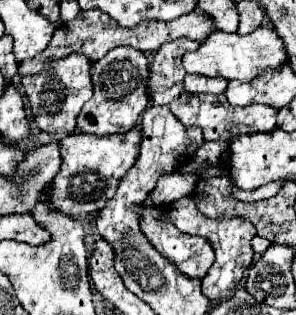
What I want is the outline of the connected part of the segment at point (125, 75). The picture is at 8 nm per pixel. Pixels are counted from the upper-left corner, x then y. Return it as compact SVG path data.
M115 48L101 60L93 62L91 68L93 78L93 98L85 102L77 116L77 130L95 134L95 136L109 136L109 134L123 134L129 132L143 110L147 108L147 78L149 66L143 52L133 48Z

